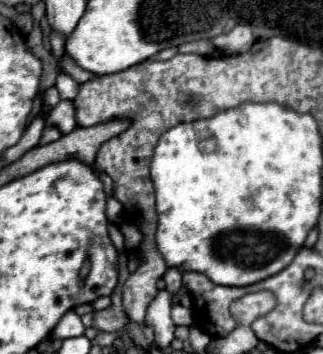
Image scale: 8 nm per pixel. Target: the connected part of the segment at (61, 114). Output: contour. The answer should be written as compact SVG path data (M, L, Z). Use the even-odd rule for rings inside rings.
M59 101L59 103L51 109L47 121L49 121L51 125L55 125L63 135L69 133L69 131L73 131L75 125L77 125L73 101Z

